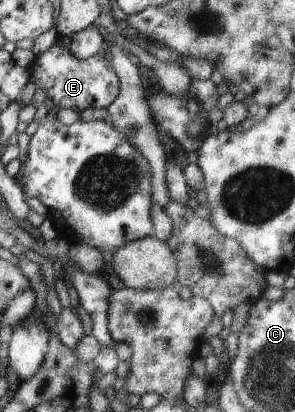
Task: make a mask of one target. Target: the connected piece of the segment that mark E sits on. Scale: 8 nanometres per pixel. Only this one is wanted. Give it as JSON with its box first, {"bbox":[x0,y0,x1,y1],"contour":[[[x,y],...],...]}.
{"bbox":[27,41,119,113],"contour":[[[57,41],[52,47],[48,48],[40,55],[35,55],[35,59],[31,65],[27,67],[29,72],[29,81],[36,84],[36,88],[44,90],[46,96],[52,100],[52,102],[59,106],[59,108],[72,108],[76,112],[81,113],[86,108],[107,108],[110,106],[119,93],[119,78],[111,67],[111,63],[104,54],[104,51],[95,54],[87,59],[79,59],[75,57],[68,45],[64,45],[63,42]]]}

